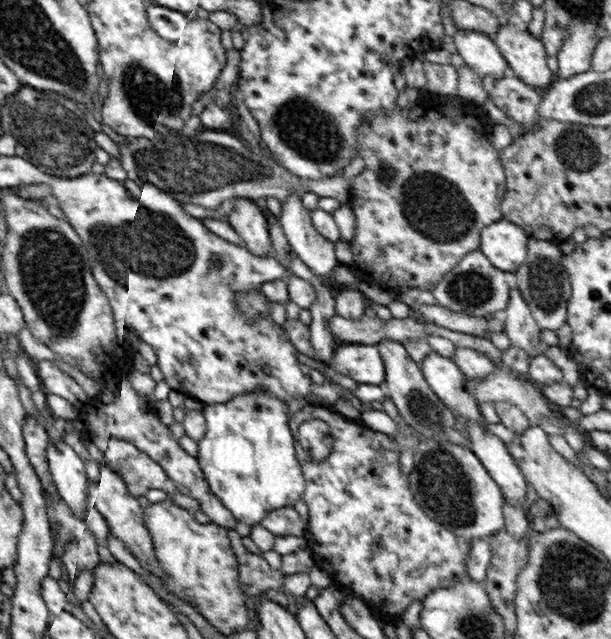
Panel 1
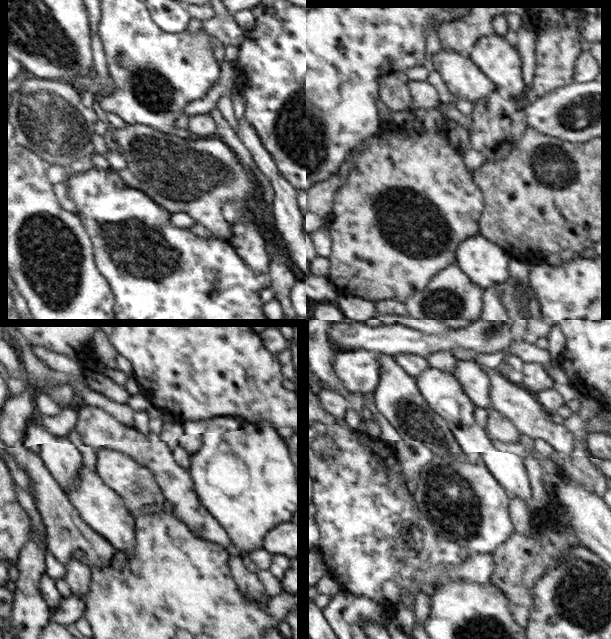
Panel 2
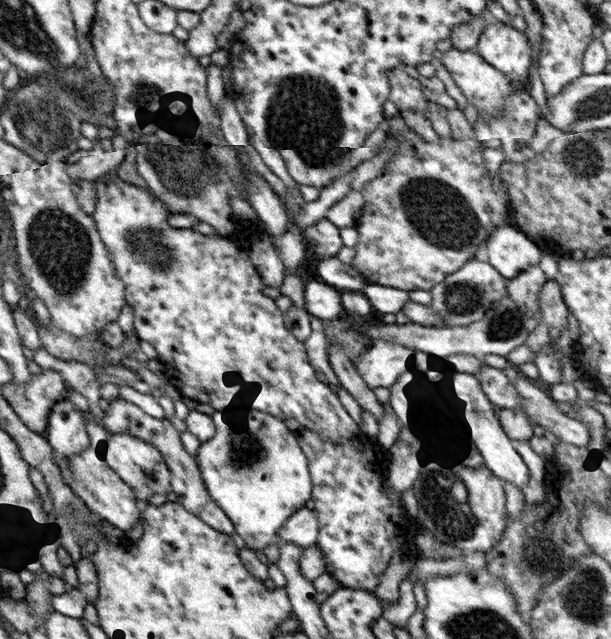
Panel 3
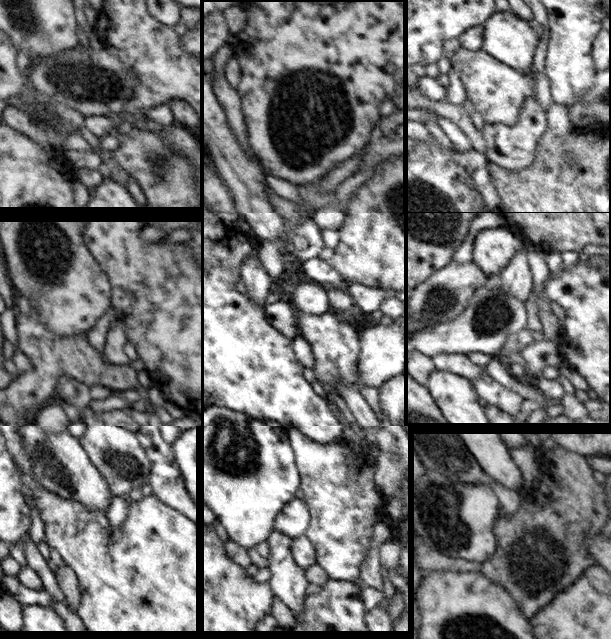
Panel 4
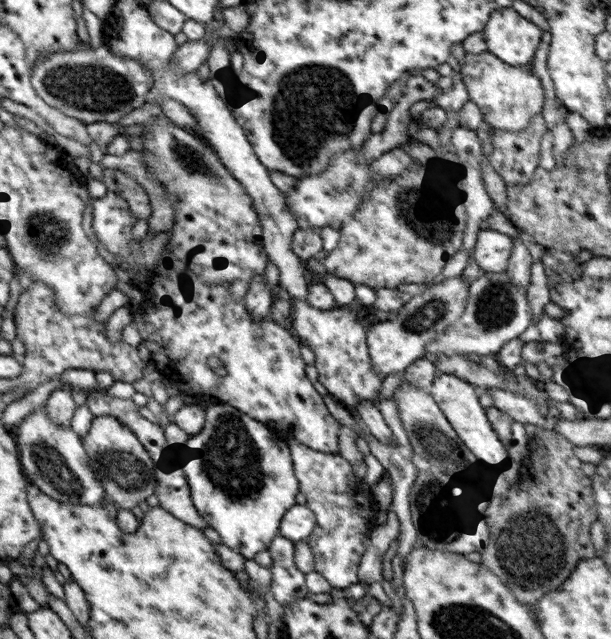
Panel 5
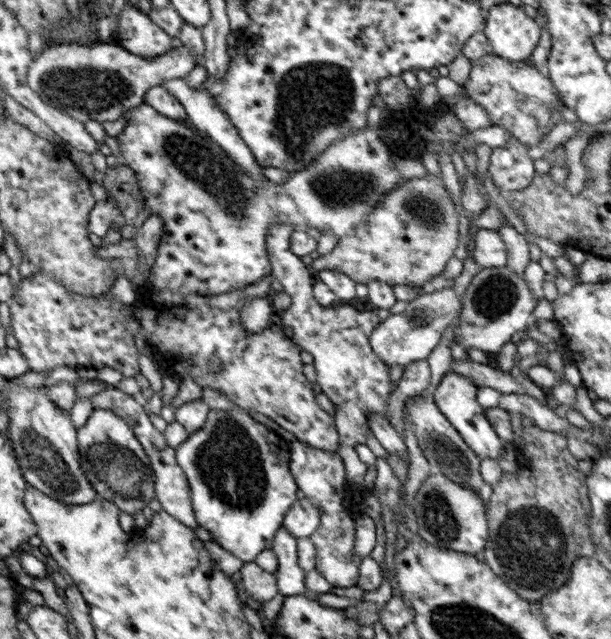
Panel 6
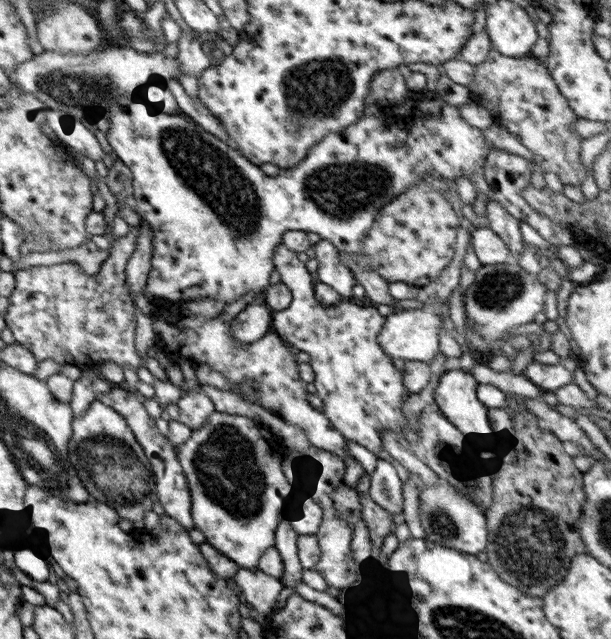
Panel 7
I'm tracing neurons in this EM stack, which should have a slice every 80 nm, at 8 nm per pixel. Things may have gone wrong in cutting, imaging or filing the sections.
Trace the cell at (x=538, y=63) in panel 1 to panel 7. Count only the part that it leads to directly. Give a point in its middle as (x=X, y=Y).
(x=512, y=32)

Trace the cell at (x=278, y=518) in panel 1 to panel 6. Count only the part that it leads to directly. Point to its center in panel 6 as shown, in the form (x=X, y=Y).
(x=302, y=520)

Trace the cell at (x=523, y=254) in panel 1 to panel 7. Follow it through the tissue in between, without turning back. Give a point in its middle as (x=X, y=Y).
(x=491, y=249)

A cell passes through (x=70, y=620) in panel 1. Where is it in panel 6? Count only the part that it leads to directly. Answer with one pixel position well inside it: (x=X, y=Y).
(x=51, y=628)

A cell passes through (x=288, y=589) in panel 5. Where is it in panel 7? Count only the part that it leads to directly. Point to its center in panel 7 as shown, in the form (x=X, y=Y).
(x=286, y=538)

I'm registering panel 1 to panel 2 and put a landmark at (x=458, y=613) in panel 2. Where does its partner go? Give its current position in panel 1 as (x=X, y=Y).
(x=448, y=603)

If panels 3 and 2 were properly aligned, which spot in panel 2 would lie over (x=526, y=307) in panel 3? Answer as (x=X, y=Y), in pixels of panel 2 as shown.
(x=496, y=315)

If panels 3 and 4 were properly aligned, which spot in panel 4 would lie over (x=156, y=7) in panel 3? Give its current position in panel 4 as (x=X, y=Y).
(x=163, y=0)

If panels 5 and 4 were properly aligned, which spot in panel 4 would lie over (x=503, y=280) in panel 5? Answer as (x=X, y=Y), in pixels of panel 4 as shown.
(x=500, y=277)

